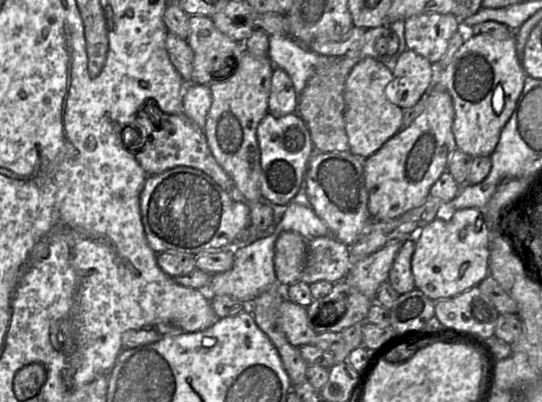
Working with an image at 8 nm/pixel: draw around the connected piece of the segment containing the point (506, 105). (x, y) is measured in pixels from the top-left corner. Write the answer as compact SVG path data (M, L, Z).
M486 34L468 35L452 61L439 75L439 85L451 96L454 107L452 133L457 149L470 155L490 157L523 89L526 73L516 53L515 34L504 40Z

